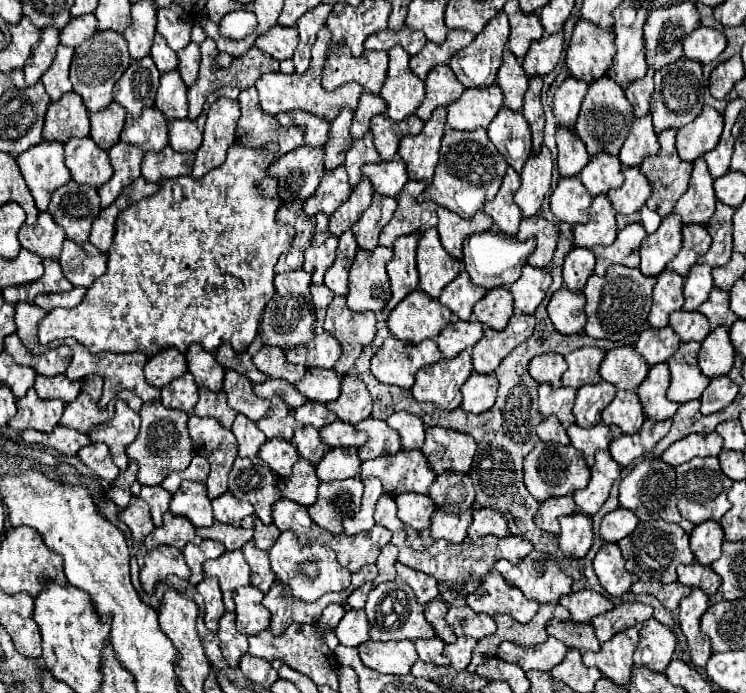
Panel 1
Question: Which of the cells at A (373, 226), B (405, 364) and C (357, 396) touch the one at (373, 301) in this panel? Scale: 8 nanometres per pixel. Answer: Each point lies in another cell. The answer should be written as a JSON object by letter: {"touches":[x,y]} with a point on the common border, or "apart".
{"A":{"touches":[368,249]},"B":"apart","C":"apart"}

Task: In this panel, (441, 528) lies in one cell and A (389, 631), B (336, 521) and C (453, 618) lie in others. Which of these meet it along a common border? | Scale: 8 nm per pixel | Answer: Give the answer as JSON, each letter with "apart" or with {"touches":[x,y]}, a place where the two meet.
{"A":"apart","B":"apart","C":"apart"}

